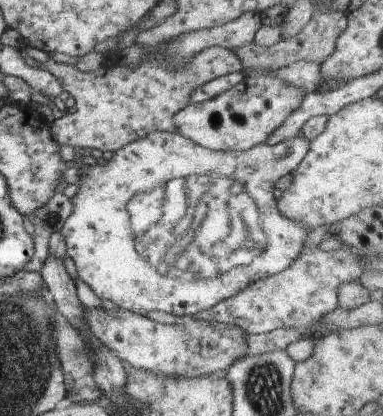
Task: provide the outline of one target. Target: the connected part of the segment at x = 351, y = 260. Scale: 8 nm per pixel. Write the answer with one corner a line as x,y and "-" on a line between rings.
348,247
338,251
305,251
299,254
285,269
248,283
236,294
214,303
207,310
190,316
193,320
213,320
213,323
228,323
240,327
245,333
267,333
279,327
311,329
323,314
337,307
336,289
340,283
359,279
362,266
359,252

